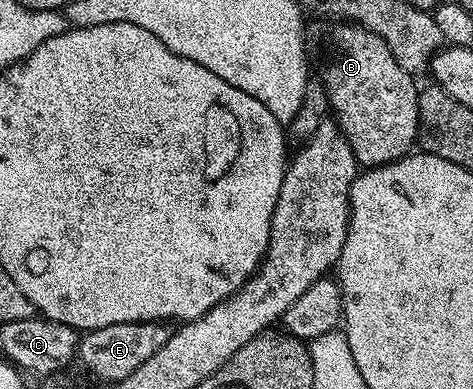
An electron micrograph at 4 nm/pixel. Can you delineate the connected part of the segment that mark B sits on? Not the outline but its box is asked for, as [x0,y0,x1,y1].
[308,21,419,168]

